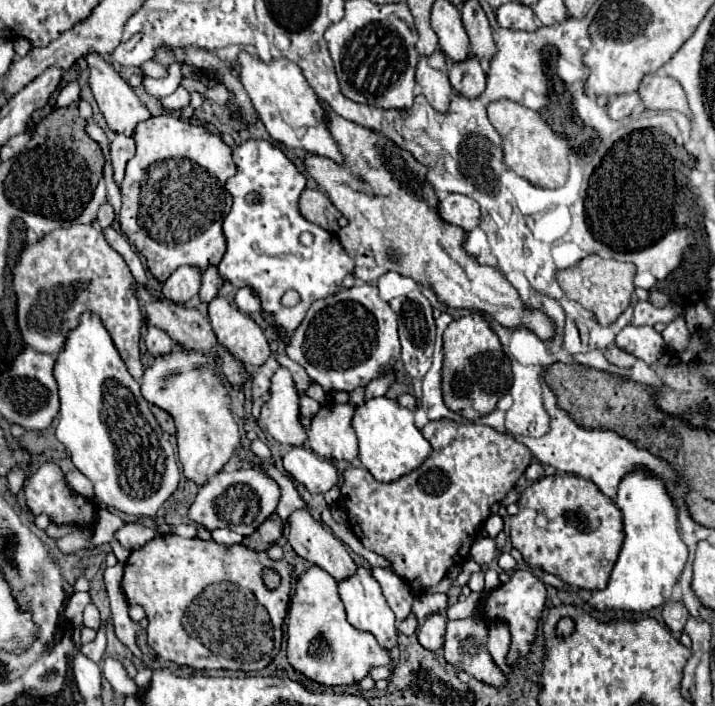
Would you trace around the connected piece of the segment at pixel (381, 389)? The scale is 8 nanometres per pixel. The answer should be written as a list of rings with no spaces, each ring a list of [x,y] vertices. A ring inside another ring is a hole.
[[[388,373],[388,375],[380,377],[378,381],[372,381],[372,383],[368,385],[368,393],[366,393],[366,399],[382,397],[382,395],[388,391],[388,387],[390,387],[390,383],[392,383],[392,381],[394,381],[394,375],[392,375],[392,373]]]

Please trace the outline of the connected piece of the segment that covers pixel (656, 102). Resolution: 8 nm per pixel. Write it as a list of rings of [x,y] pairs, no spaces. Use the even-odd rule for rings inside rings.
[[[664,73],[646,75],[638,87],[638,95],[644,109],[648,111],[680,111],[684,115],[690,113],[680,83]]]

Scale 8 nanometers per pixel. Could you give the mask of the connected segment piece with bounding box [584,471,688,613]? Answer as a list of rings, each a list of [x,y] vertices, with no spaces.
[[[634,471],[622,479],[616,505],[622,511],[624,543],[608,587],[604,591],[588,593],[584,601],[598,611],[614,609],[624,613],[648,613],[672,597],[672,589],[678,583],[688,559],[688,549],[676,529],[676,507],[664,487],[664,481],[644,471]]]

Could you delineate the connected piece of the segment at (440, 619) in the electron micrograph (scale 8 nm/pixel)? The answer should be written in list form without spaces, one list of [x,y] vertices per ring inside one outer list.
[[[434,613],[424,619],[420,631],[418,631],[418,641],[422,647],[430,651],[438,651],[444,645],[444,627],[446,627],[446,617],[440,613]]]

